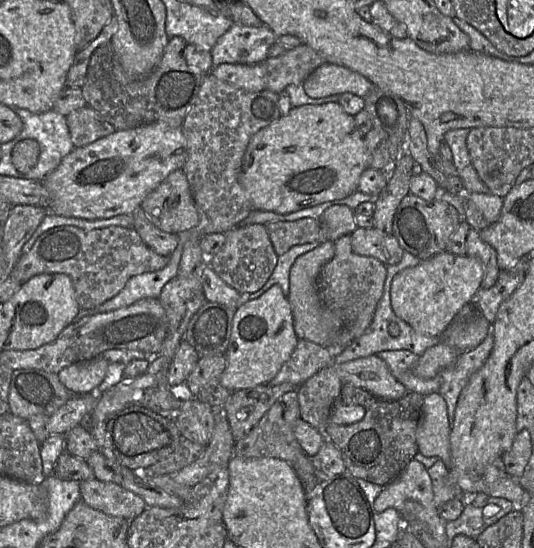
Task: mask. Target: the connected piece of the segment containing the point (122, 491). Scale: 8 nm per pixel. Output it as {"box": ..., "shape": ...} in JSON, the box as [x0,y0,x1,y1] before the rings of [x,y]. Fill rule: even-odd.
{"box":[80,477,147,521],"shape":[[[94,477],[80,482],[81,500],[93,509],[129,521],[147,508],[137,494],[114,482],[102,482]]]}

